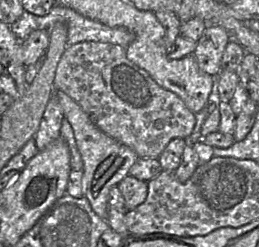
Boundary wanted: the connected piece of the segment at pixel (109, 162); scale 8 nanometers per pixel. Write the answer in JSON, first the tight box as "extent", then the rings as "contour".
{"extent":[54,91,138,220],"contour":[[[55,91],[54,95],[63,110],[64,118],[70,123],[76,145],[83,162],[82,190],[93,211],[103,220],[108,210],[108,196],[112,187],[118,185],[127,175],[130,168],[138,160],[134,150],[118,142],[101,131],[82,107],[70,96],[62,91]]]}

